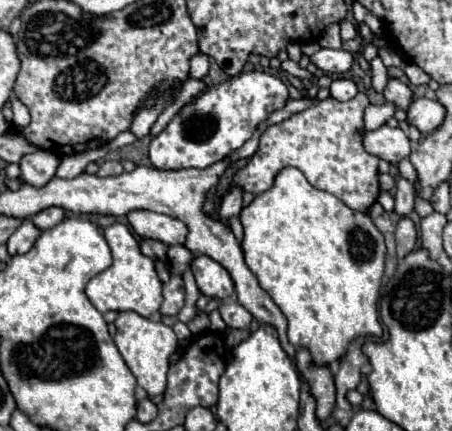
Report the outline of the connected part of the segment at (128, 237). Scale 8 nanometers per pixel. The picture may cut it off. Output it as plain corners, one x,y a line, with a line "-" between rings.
120,222
110,224
108,228
104,228
104,238
112,250
112,266
106,268
104,272
100,272
98,276
94,276
88,286
86,286
86,296
90,298
90,302
104,314
108,310
116,310
116,312
124,312
124,310
132,310
140,316
150,318
152,314
158,312
160,304
162,304
162,282
158,280
156,268
154,268
154,260
150,260
148,256
142,256
138,240
134,238
134,234

